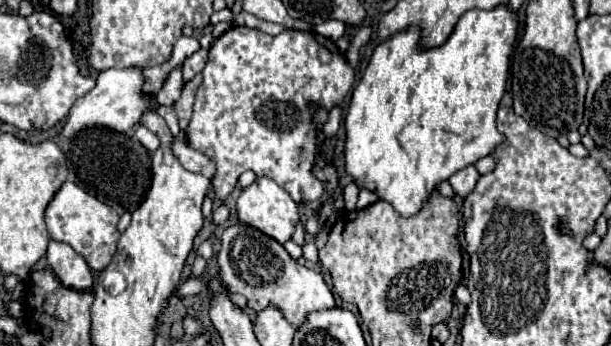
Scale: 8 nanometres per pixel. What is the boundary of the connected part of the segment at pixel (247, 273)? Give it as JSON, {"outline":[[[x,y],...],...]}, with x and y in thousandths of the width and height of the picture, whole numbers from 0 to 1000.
{"outline":[[[391,639],[362,679],[362,789],[365,812],[372,812],[372,841],[401,853],[408,893],[424,905],[434,887],[453,887],[480,945],[489,945],[489,928],[516,893],[548,887],[545,847],[522,783],[489,766],[460,702]]]}

